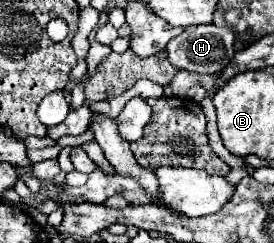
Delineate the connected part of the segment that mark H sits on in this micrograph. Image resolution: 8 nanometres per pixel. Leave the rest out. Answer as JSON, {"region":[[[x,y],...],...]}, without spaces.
{"region":[[[194,25],[186,27],[182,35],[172,39],[166,47],[168,59],[176,69],[186,69],[194,73],[220,73],[226,63],[234,55],[234,31],[230,27],[216,27],[216,25]]]}

